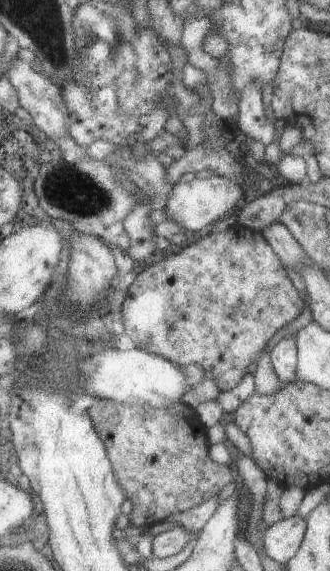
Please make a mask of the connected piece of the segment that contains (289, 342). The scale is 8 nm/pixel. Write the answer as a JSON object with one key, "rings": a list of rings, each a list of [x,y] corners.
{"rings":[[[282,338],[271,351],[271,360],[280,381],[284,385],[297,379],[299,351],[296,339]]]}

